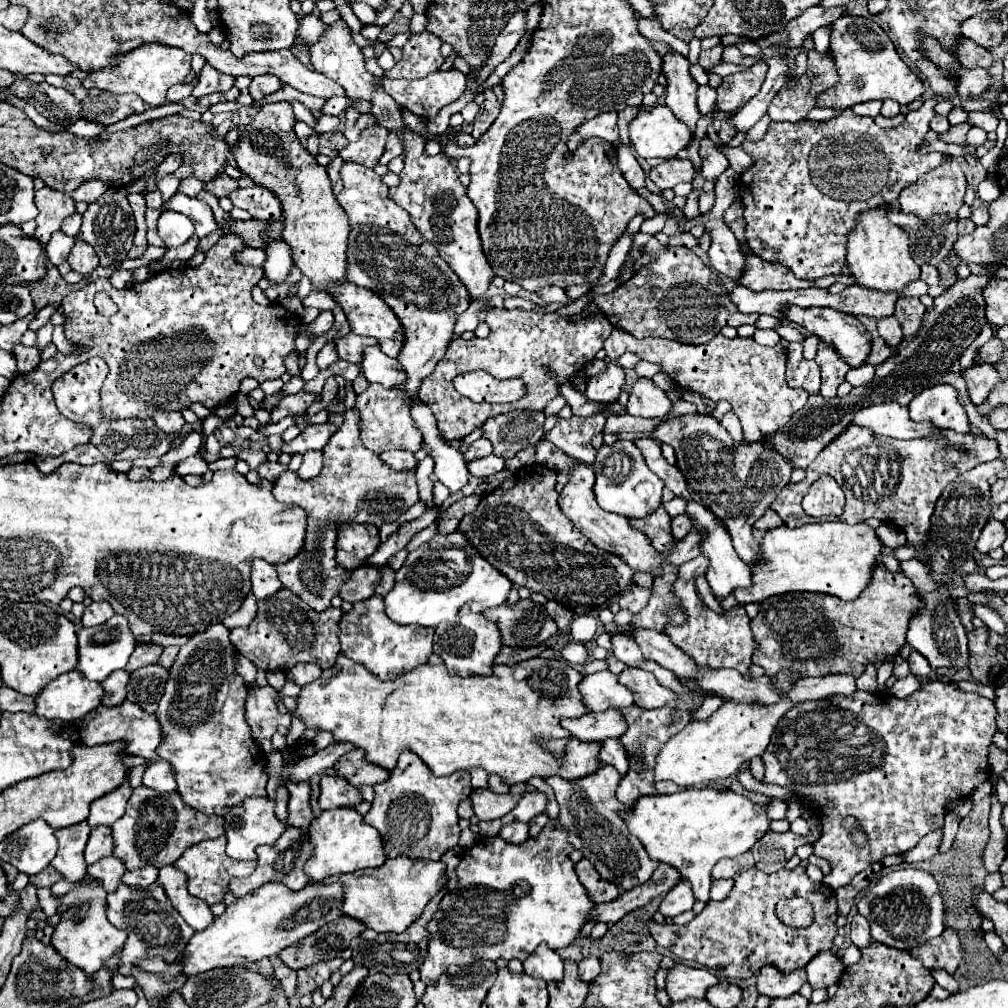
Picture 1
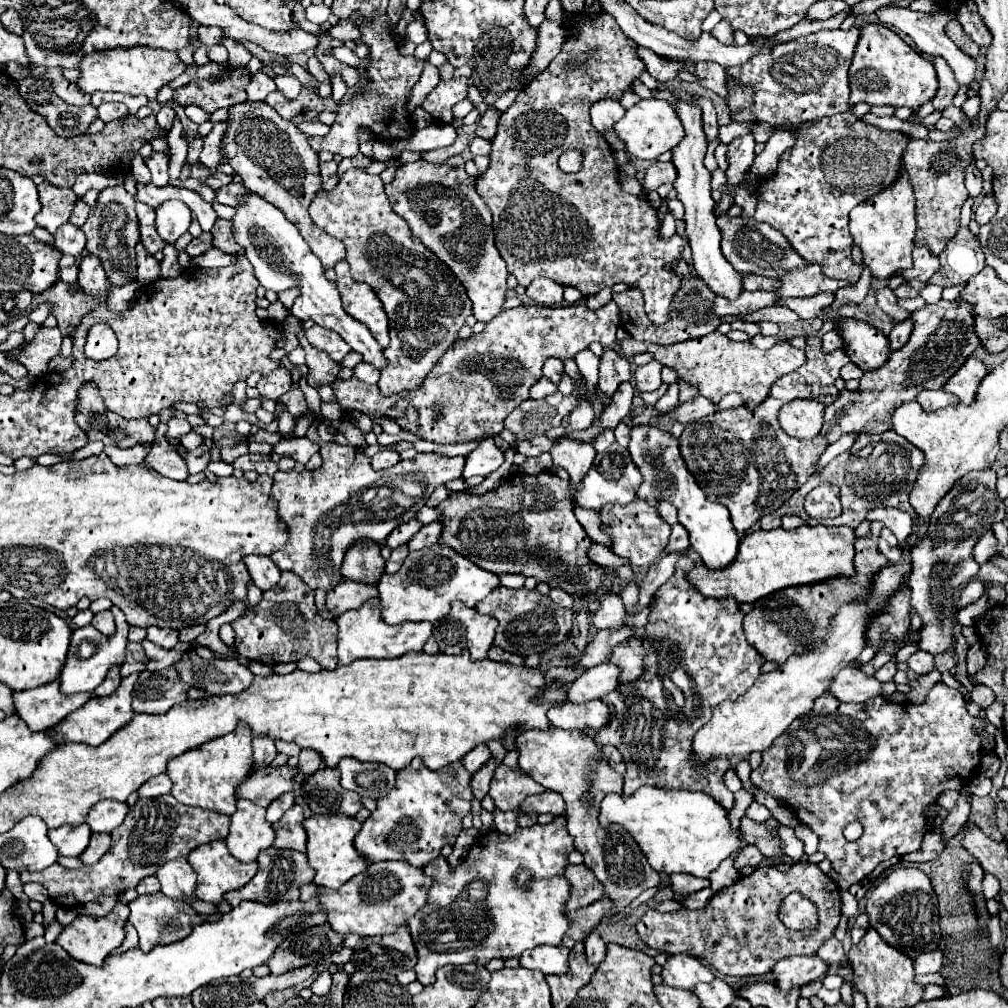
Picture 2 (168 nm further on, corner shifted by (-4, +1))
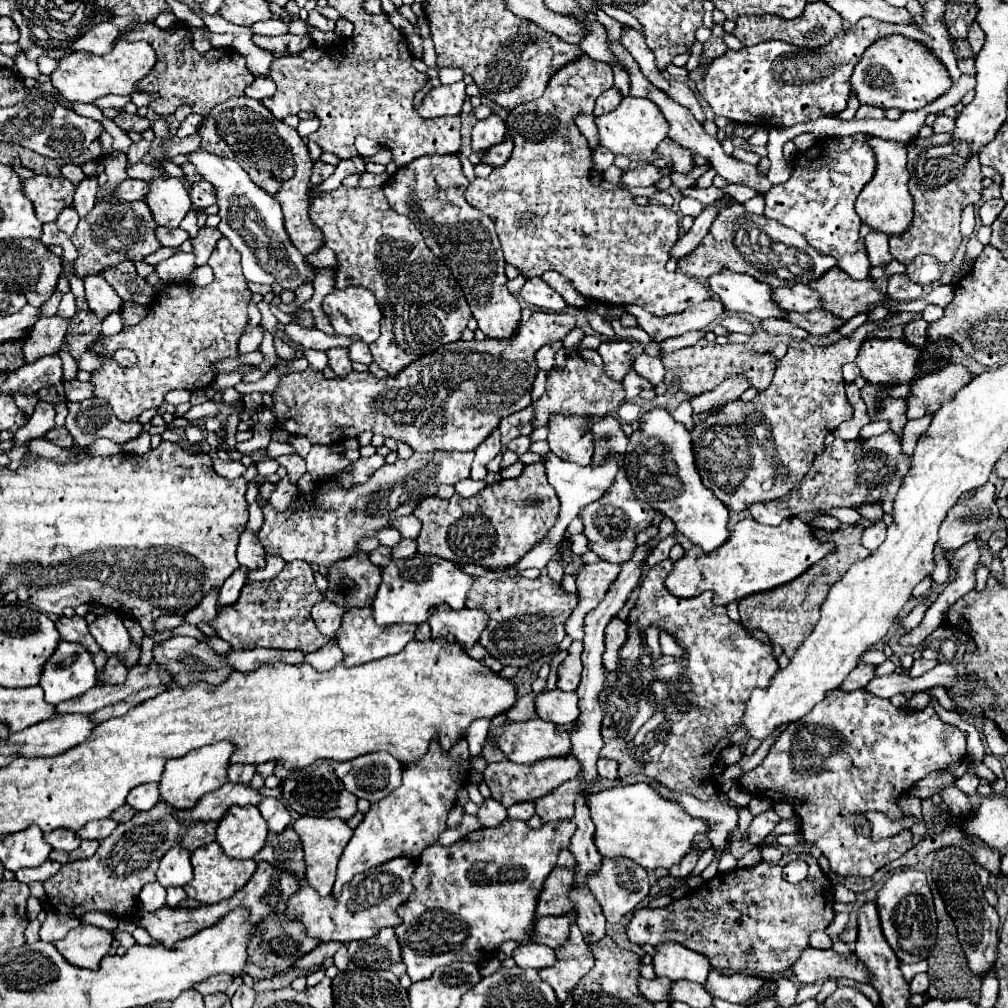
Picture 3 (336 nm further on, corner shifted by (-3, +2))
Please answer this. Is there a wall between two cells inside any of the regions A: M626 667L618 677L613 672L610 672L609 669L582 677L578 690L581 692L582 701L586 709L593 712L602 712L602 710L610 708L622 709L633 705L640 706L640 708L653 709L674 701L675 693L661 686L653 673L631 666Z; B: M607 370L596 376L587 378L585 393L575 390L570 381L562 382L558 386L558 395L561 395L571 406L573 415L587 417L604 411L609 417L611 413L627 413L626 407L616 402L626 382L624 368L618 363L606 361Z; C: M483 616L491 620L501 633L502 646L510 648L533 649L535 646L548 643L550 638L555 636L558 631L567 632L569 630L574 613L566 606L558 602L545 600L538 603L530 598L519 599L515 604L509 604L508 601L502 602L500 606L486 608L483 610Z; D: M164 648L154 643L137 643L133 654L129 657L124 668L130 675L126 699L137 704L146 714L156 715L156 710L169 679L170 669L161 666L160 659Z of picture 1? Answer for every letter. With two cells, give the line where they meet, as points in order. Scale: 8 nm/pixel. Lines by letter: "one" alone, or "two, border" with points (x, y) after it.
A: two, border (618, 677), (617, 680), (634, 695), (636, 704)
B: two, border (585, 393), (592, 401), (615, 402)
C: two, border (544, 602), (543, 605), (546, 611), (559, 629)
D: two, border (159, 663), (150, 663), (138, 667), (129, 674)

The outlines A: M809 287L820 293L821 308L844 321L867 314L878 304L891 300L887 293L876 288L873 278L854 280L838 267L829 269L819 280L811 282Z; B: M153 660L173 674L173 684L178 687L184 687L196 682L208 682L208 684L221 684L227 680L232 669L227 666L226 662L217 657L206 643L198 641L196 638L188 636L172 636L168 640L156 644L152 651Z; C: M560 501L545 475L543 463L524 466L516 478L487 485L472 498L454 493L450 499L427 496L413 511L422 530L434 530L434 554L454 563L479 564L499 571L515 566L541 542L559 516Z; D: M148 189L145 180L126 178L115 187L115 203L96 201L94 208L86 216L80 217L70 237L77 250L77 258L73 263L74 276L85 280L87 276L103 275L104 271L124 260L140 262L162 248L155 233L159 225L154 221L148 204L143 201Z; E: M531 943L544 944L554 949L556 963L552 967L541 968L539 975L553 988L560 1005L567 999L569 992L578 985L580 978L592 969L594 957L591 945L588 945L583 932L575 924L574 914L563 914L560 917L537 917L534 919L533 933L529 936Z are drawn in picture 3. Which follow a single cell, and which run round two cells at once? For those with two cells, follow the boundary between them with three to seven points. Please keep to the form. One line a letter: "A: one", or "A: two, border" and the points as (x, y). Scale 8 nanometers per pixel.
A: one
B: one
C: one
D: two, border (117, 199), (129, 202), (133, 202), (136, 199), (142, 201)
E: two, border (574, 923), (569, 926), (567, 937), (554, 949)

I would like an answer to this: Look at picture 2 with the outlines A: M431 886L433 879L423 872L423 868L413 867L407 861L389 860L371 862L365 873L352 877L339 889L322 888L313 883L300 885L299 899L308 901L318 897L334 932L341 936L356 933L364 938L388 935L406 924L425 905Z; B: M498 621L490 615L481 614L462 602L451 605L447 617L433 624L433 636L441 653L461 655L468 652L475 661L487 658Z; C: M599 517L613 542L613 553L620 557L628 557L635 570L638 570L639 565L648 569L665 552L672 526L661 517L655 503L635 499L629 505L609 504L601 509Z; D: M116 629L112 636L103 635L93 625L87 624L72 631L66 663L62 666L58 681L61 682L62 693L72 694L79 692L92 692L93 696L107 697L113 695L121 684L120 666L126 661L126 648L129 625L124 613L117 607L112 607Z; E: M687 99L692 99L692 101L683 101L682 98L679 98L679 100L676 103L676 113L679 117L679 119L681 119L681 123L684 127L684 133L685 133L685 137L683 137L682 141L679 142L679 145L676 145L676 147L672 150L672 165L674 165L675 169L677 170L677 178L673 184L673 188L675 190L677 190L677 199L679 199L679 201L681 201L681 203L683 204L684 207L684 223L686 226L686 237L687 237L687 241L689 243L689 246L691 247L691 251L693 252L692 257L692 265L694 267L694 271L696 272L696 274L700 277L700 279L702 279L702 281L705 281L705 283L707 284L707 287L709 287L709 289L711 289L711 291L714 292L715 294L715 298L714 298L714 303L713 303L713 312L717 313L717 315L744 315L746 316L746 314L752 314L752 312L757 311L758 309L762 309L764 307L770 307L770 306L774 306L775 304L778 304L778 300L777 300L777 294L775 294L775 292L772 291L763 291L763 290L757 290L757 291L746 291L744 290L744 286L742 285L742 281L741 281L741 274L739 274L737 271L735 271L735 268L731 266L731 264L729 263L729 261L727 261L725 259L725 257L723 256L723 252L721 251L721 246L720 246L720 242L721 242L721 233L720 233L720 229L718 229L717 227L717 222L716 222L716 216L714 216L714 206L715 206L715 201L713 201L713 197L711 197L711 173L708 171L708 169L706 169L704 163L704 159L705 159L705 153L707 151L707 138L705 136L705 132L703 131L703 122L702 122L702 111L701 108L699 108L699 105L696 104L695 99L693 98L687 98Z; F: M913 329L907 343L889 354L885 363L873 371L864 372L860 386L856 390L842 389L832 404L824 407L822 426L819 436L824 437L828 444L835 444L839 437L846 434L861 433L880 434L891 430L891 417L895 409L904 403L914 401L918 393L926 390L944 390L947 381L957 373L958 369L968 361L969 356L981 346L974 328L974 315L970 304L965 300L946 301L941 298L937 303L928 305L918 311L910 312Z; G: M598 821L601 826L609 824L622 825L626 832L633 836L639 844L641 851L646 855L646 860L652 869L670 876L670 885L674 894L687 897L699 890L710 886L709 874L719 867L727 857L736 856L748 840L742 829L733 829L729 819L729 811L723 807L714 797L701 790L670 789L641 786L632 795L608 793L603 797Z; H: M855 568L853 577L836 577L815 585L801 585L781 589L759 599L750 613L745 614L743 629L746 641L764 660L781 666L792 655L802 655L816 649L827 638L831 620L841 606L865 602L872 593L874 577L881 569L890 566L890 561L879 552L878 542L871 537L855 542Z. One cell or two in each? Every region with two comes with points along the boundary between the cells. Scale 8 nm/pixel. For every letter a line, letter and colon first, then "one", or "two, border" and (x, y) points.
A: one
B: one
C: one
D: two, border (119, 666), (114, 665), (101, 682), (91, 691)
E: two, border (743, 290), (734, 299), (727, 299), (720, 295), (715, 296)
F: one
G: two, border (670, 876), (673, 873), (686, 872), (708, 878)
H: one

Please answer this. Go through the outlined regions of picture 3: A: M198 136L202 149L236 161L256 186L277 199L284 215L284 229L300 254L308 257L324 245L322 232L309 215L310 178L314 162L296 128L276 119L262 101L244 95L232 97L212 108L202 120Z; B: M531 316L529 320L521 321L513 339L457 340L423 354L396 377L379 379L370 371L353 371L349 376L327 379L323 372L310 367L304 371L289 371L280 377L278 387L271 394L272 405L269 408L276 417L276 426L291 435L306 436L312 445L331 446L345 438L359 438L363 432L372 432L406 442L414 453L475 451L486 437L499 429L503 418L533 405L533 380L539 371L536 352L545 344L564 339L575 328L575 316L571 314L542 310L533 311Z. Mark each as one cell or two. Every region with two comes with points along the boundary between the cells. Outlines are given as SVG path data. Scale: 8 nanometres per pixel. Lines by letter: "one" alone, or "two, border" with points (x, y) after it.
A: one
B: one

